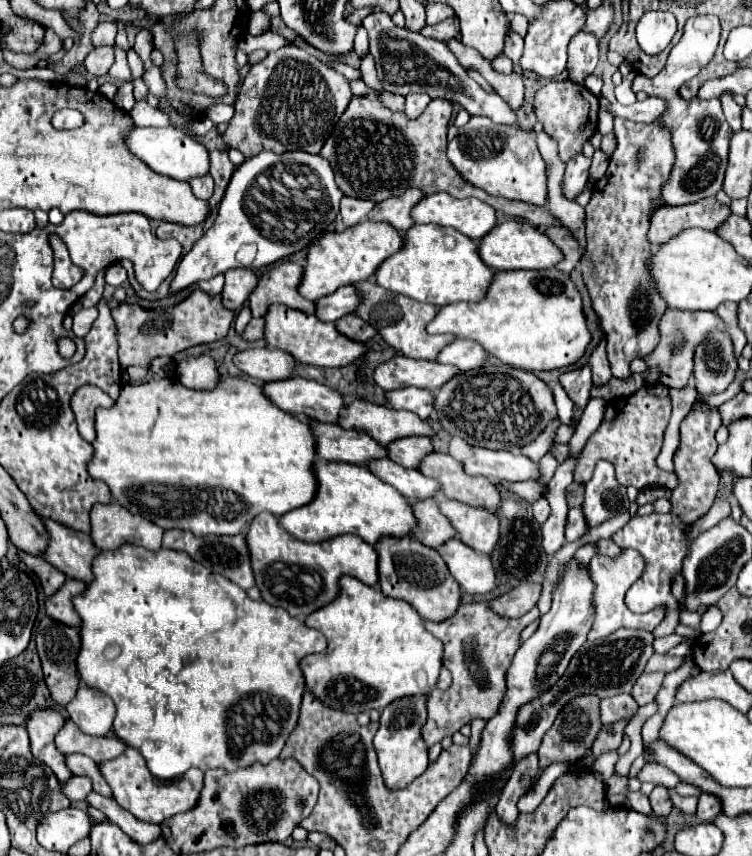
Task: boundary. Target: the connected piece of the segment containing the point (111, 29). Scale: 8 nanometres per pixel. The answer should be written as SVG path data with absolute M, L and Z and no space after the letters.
M100 22L92 34L92 44L94 46L104 46L104 44L114 44L114 38L116 38L116 24L114 22Z

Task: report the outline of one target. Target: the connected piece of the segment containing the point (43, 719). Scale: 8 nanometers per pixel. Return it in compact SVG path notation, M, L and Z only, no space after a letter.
M52 708L30 712L30 716L26 720L32 756L42 760L46 766L50 766L60 782L64 782L72 776L72 772L66 768L64 754L58 752L58 748L54 746L54 736L62 728L62 724L64 724L64 718Z

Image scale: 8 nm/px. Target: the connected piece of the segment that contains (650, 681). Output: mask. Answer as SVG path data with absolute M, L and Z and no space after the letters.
M656 672L656 674L642 674L634 688L632 688L632 696L636 700L636 704L648 704L654 700L660 684L662 684L662 678L664 674L662 672Z

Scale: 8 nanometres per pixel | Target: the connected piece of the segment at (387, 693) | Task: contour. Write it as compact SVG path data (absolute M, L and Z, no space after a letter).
M342 576L338 596L330 604L306 616L304 622L310 628L322 630L328 642L328 648L324 652L308 654L300 660L306 690L310 690L314 698L322 700L322 704L326 704L328 708L350 714L384 710L396 698L416 694L428 696L430 690L436 686L438 672L442 668L442 642L426 632L422 618L410 604L382 596L378 586L362 584L358 578L352 576Z

